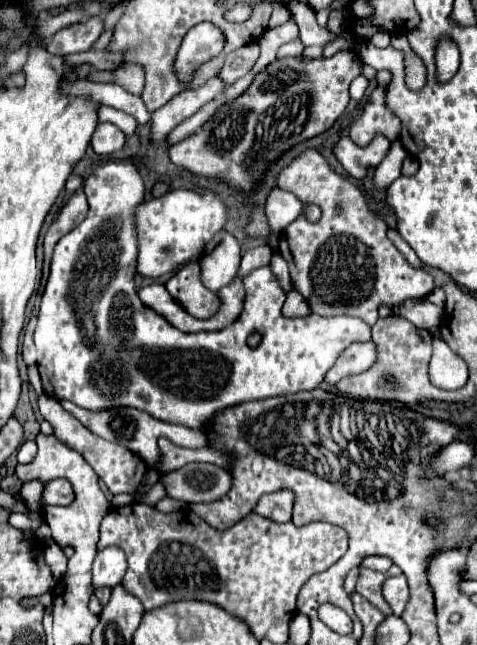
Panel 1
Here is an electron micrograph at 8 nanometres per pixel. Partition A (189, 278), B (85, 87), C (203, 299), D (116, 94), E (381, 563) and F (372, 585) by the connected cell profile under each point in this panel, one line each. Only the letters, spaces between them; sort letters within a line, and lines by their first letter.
A C
B D
E
F

